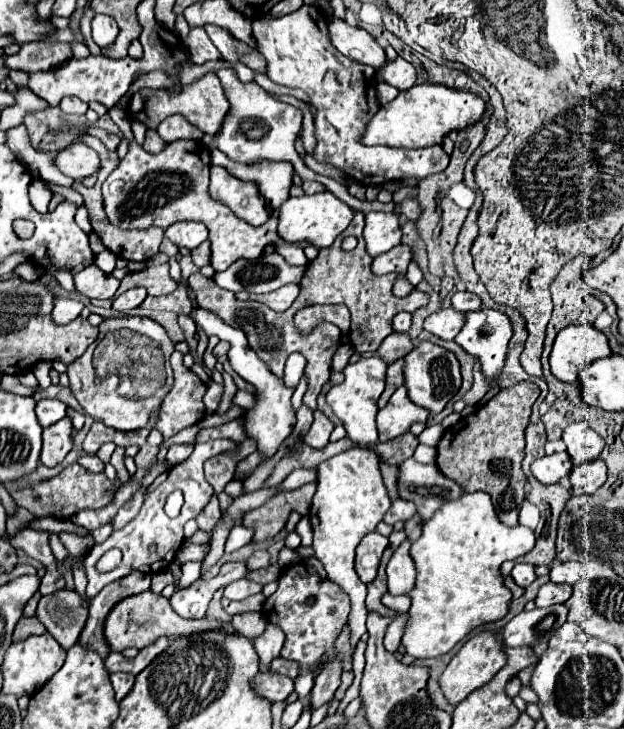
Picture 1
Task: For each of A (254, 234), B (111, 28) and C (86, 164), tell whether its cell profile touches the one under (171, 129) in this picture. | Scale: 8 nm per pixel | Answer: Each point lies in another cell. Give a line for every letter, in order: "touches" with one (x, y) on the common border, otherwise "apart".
A: touches (184, 139)
B: apart
C: apart

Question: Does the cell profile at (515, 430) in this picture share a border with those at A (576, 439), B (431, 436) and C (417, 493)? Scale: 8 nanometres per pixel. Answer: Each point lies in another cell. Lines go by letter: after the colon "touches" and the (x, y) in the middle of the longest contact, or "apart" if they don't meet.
A: apart
B: touches (440, 438)
C: touches (450, 478)

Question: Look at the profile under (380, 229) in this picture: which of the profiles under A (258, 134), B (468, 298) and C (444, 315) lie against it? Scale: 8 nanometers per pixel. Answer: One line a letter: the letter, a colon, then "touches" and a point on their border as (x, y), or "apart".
A: touches (380, 211)
B: apart
C: apart

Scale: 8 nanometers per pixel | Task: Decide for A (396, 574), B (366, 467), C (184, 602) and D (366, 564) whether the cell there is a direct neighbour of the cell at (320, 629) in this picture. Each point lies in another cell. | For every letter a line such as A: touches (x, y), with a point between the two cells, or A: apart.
A: apart
B: touches (345, 593)
C: apart
D: apart

